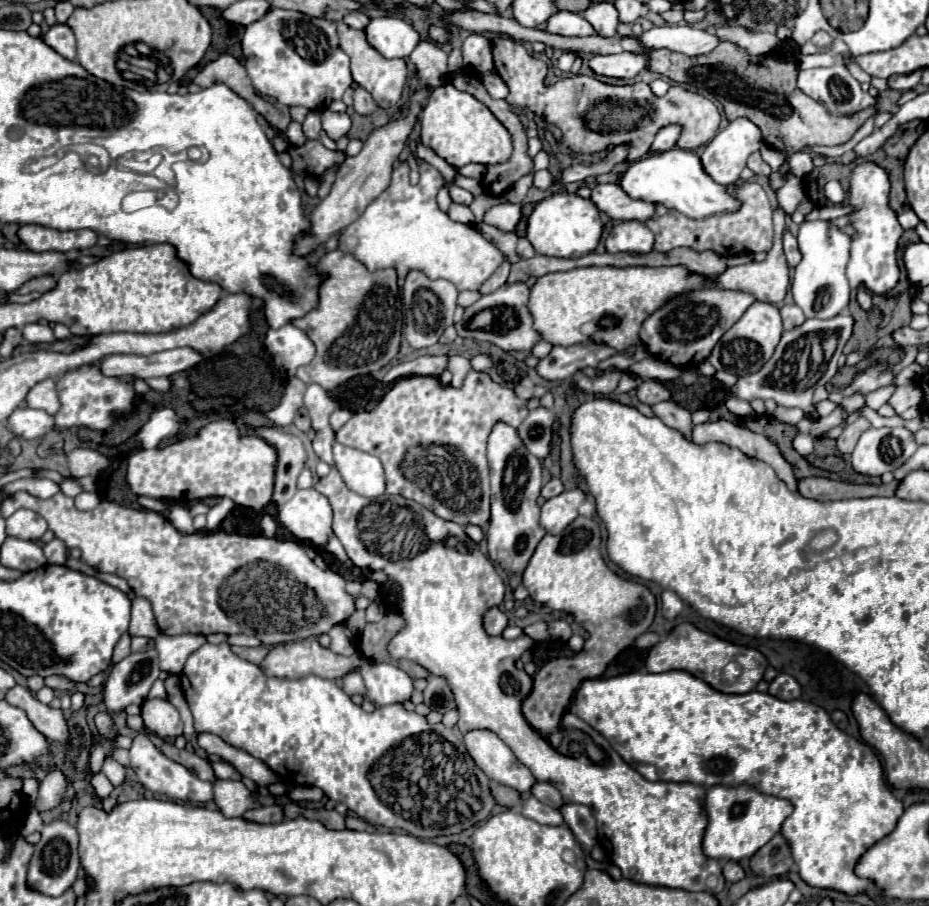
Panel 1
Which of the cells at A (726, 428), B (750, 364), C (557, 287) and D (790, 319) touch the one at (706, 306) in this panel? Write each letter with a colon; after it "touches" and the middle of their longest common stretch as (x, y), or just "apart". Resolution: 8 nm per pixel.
A: apart
B: touches (729, 329)
C: touches (661, 305)
D: apart

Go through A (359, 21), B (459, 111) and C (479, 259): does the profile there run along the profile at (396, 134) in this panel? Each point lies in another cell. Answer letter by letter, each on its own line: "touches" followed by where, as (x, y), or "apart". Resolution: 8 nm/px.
A: apart
B: touches (424, 104)
C: touches (366, 206)

